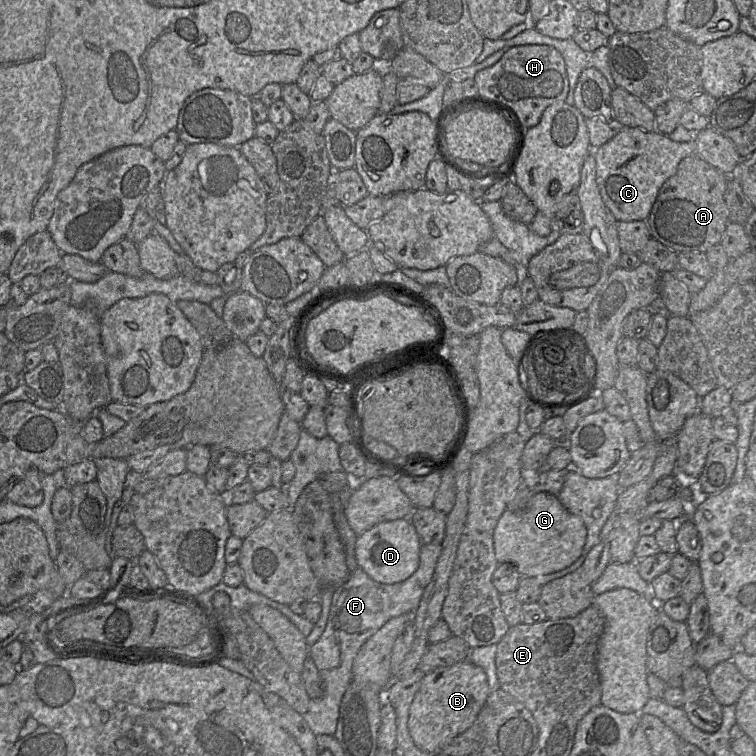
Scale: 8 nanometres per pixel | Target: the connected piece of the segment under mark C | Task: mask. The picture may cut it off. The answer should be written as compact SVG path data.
M623 127L612 139L593 150L596 161L596 182L604 204L618 222L646 221L662 185L672 177L687 156L696 153L694 140L675 142L658 131Z

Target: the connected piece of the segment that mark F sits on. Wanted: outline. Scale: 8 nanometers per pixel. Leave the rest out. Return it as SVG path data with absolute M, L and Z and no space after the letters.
M442 544L422 545L418 569L403 582L379 583L361 568L357 568L352 571L346 583L334 589L325 630L319 640L309 648L309 657L314 661L324 682L323 696L310 699L309 708L302 715L315 736L334 735L340 703L352 681L353 663L360 648L390 619L415 613L423 592L433 577L441 550Z

